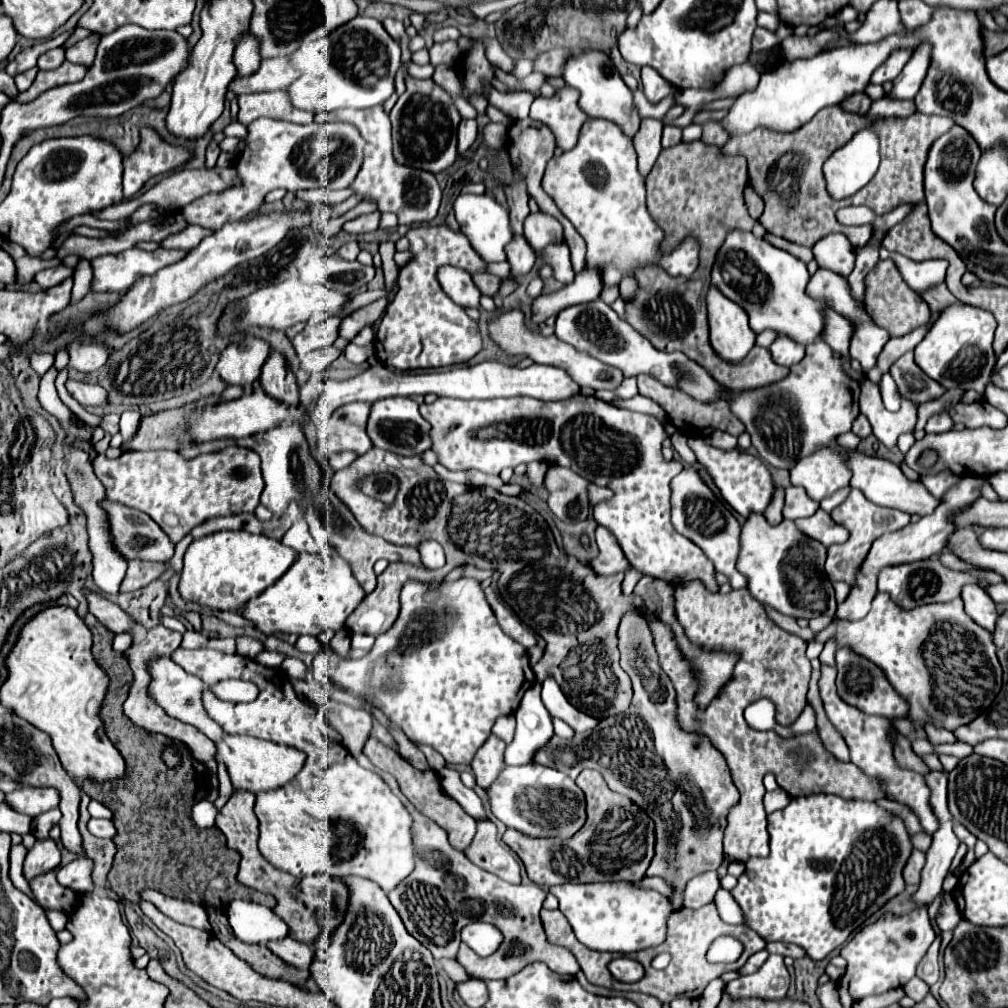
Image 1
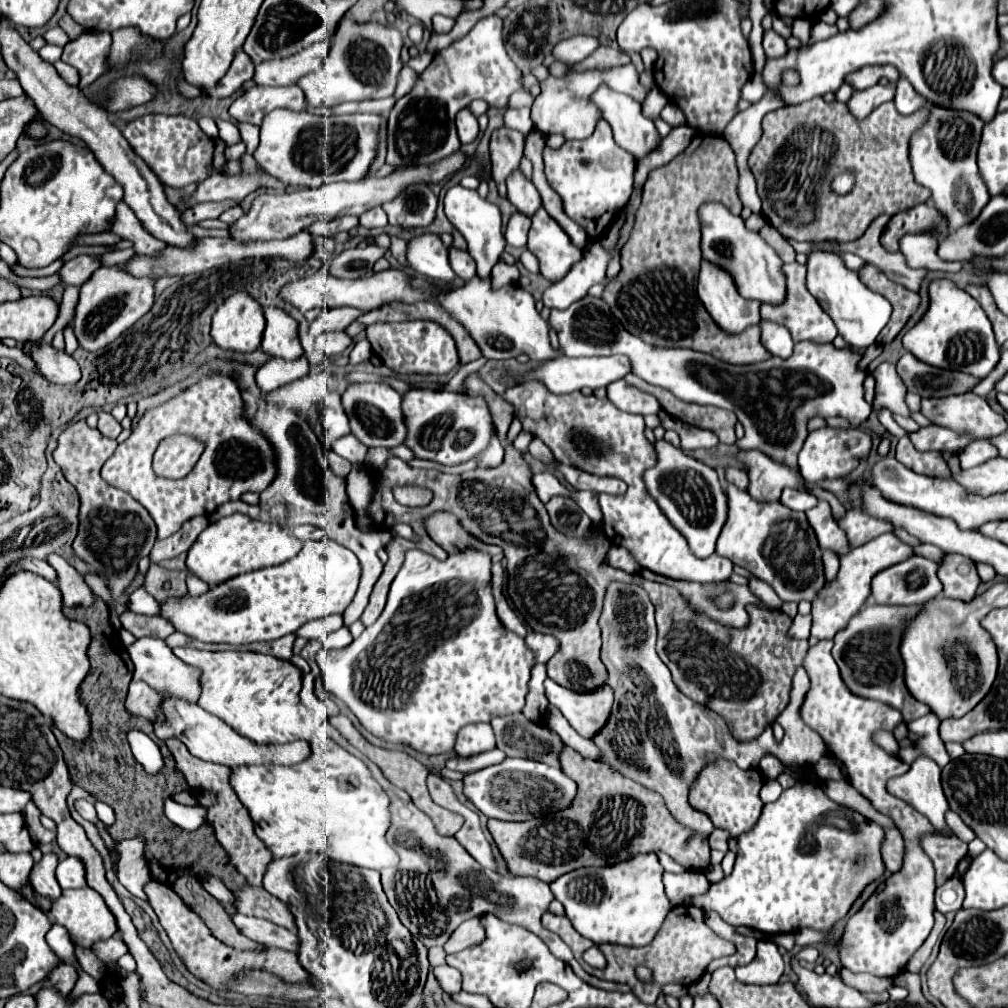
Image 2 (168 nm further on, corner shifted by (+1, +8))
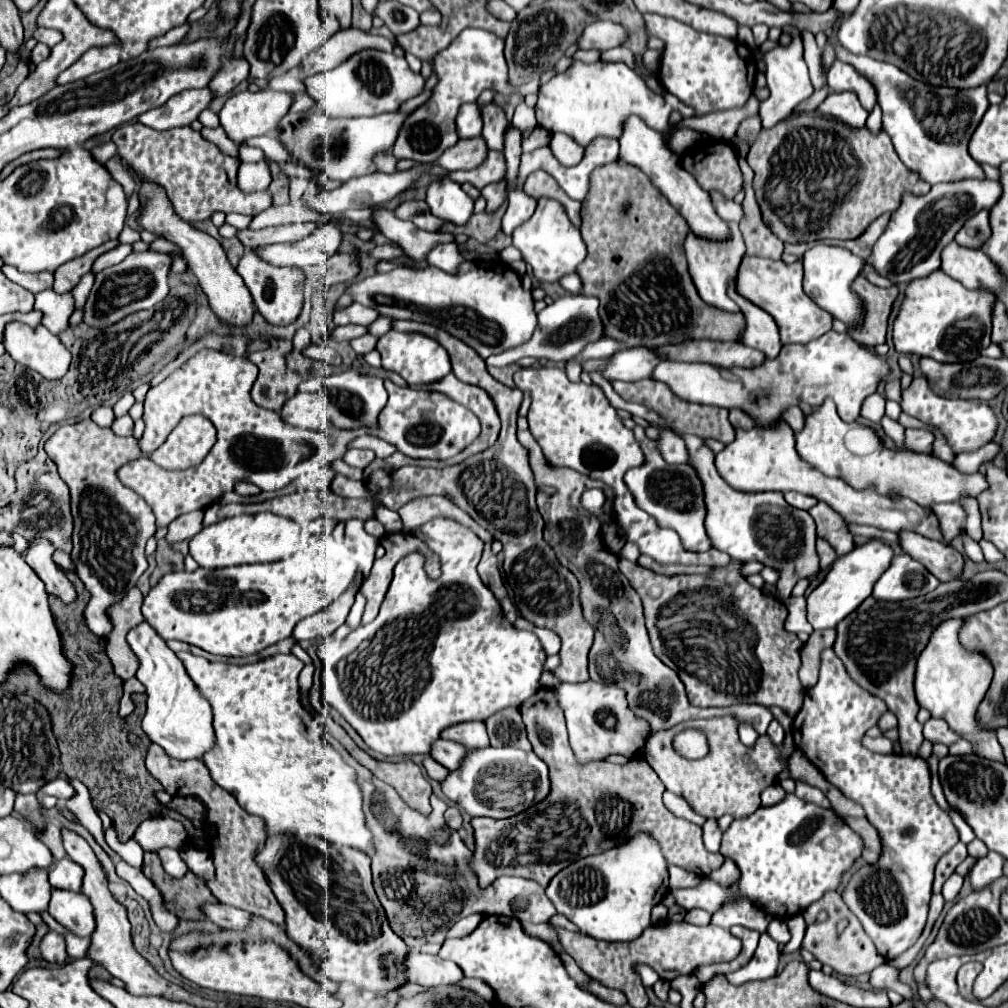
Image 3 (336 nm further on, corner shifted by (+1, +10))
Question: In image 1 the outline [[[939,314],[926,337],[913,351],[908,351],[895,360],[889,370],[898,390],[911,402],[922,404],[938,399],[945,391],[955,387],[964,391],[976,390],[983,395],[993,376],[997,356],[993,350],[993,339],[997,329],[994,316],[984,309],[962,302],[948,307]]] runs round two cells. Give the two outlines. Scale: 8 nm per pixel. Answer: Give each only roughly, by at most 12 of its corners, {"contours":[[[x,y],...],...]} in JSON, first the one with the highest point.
{"contours":[[[962,302],[913,349],[946,390],[991,382],[997,321]],[[913,351],[889,370],[907,400],[920,404],[938,399],[946,388],[916,365]]]}

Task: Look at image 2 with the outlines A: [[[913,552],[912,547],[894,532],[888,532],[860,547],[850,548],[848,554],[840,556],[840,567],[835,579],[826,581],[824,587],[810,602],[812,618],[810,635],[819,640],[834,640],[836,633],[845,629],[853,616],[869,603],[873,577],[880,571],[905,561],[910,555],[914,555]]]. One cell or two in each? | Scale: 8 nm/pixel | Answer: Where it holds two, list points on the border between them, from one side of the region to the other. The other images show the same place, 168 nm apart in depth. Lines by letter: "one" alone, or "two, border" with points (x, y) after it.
A: one

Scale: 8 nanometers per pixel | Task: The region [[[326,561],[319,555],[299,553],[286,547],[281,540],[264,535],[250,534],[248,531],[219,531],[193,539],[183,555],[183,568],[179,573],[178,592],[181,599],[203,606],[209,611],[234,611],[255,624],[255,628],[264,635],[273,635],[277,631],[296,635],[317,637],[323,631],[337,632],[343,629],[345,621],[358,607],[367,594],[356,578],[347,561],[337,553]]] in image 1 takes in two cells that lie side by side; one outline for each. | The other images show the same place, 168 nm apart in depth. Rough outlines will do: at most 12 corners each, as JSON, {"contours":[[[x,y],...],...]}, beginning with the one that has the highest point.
{"contours":[[[248,531],[193,539],[181,599],[241,614],[297,553]],[[297,554],[241,615],[261,635],[343,629],[367,594],[348,562]]]}

